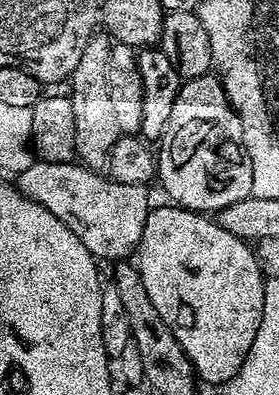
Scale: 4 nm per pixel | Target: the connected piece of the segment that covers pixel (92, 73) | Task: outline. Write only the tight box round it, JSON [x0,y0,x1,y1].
[68,34,120,170]

